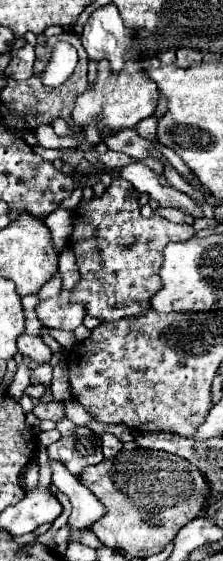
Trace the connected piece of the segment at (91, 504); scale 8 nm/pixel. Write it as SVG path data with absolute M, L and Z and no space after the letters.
M51 461L51 467L53 467L53 479L51 479L53 485L57 485L59 491L63 491L73 505L73 511L69 515L69 527L71 527L69 541L81 543L79 533L85 529L91 529L91 525L105 515L105 507L93 495L93 491L85 489L85 485L77 477L73 477L69 469L65 469L63 463Z

